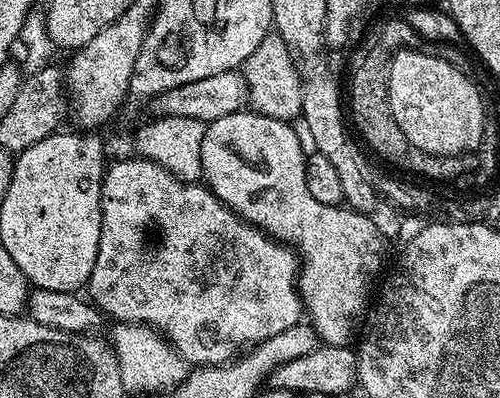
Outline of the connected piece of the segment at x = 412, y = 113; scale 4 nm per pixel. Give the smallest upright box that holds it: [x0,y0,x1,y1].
[388,46,484,156]

